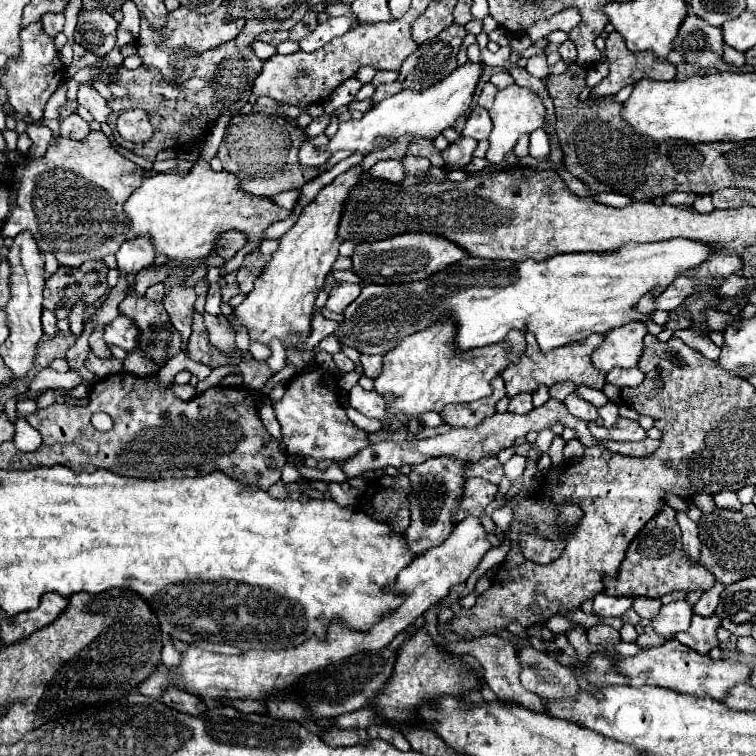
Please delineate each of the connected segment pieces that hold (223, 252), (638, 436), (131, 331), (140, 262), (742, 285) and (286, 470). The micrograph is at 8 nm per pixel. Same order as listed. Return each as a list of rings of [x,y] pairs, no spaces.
[[[240,231],[224,233],[224,235],[220,237],[218,245],[216,245],[216,253],[228,261],[228,259],[232,259],[232,257],[246,245],[246,241],[248,241],[248,239],[246,239],[244,233],[240,233]]]
[[[618,419],[618,423],[610,429],[606,427],[598,427],[596,423],[588,423],[592,437],[596,437],[598,441],[604,439],[612,439],[612,441],[642,441],[646,439],[646,431],[638,425],[638,421],[630,421],[630,419]]]
[[[118,315],[114,323],[110,323],[104,331],[104,341],[118,345],[124,351],[136,351],[136,325],[128,321],[128,317]]]
[[[136,237],[132,241],[124,241],[116,253],[118,269],[128,273],[138,273],[144,267],[150,267],[154,263],[154,251],[152,241],[148,237]]]
[[[731,275],[722,280],[722,285],[719,287],[718,294],[721,297],[734,297],[746,292],[747,283],[744,277]]]
[[[289,463],[282,467],[281,480],[285,483],[295,483],[301,478],[301,474],[297,468]]]

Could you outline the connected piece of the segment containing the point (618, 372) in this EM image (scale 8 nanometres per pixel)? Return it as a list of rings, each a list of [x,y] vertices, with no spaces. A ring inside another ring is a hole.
[[[638,367],[610,369],[606,373],[606,383],[618,385],[618,387],[634,387],[634,385],[640,385],[640,381],[644,381],[644,373]]]

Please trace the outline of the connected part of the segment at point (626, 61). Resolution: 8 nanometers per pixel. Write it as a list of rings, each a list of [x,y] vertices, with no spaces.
[[[612,31],[606,39],[606,57],[610,61],[608,77],[592,89],[592,97],[606,97],[618,93],[626,85],[634,85],[640,79],[670,81],[676,77],[676,67],[654,53],[628,51],[624,37]]]

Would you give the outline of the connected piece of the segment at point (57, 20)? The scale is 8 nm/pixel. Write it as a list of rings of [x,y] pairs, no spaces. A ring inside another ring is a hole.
[[[44,13],[42,21],[44,21],[44,31],[48,31],[50,37],[56,37],[64,27],[64,15],[60,13]]]

